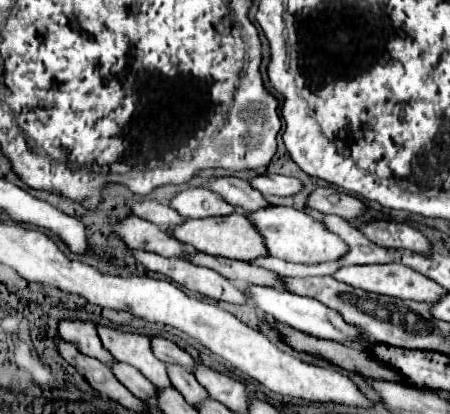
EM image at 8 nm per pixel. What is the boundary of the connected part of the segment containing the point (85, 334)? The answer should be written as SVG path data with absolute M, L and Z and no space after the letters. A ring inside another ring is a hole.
M61 321L59 323L59 337L67 343L77 345L77 349L93 359L99 359L109 367L109 363L115 363L113 355L103 349L101 339L97 335L97 329L93 323L81 323L81 321Z

